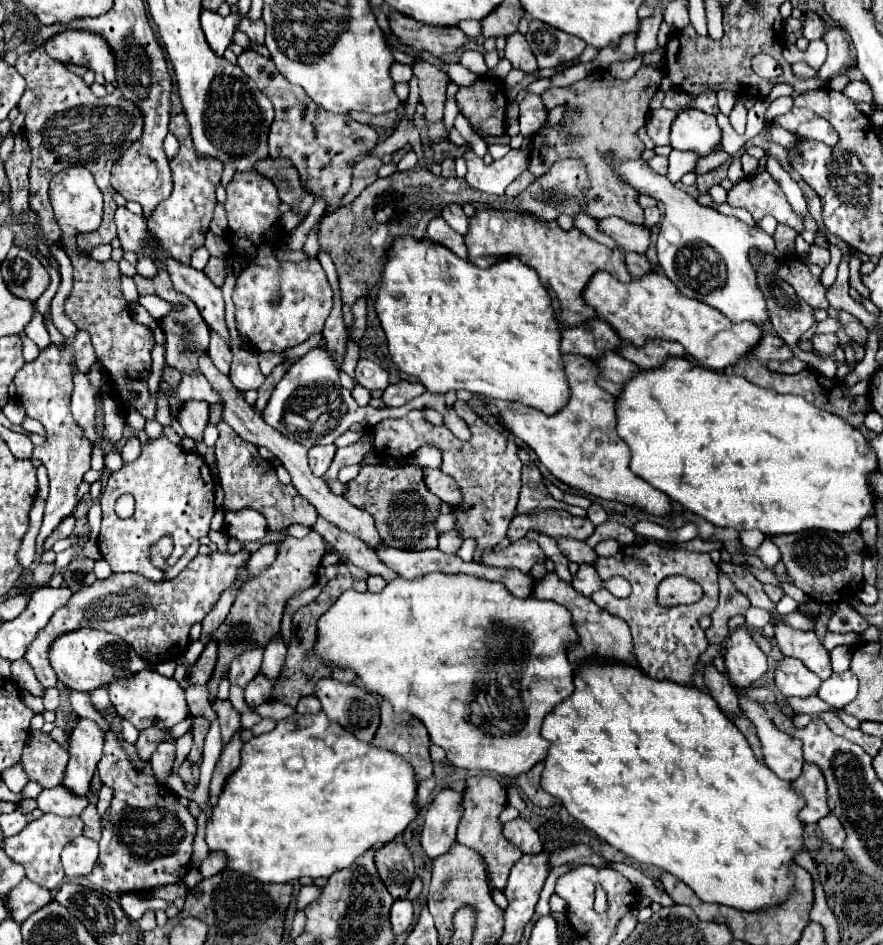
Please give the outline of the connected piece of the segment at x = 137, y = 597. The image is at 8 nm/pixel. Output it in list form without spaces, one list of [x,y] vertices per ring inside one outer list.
[[[214,551],[208,555],[196,555],[176,579],[160,583],[154,583],[136,573],[114,573],[104,581],[96,581],[94,585],[76,591],[70,601],[52,615],[46,629],[42,629],[34,643],[30,643],[30,649],[26,649],[26,661],[44,687],[54,687],[58,677],[48,661],[50,641],[62,633],[70,633],[82,627],[104,629],[124,637],[136,649],[136,653],[152,665],[178,659],[184,653],[184,647],[188,647],[188,633],[192,625],[200,623],[206,613],[210,613],[214,601],[218,601],[218,597],[234,583],[238,567],[248,557],[248,551]]]

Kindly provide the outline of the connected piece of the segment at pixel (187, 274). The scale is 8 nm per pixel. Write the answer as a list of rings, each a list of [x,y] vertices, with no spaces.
[[[168,255],[162,261],[168,265],[168,273],[174,287],[198,305],[210,329],[214,329],[214,333],[218,333],[230,347],[230,333],[224,321],[224,299],[220,287],[216,287],[202,271],[182,265]]]

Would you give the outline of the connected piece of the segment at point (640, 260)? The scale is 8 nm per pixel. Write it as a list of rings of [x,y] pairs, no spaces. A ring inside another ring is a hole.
[[[626,253],[626,265],[628,265],[628,271],[634,279],[642,279],[644,275],[652,273],[652,271],[658,271],[658,267],[654,267],[648,257],[642,257],[638,253]]]

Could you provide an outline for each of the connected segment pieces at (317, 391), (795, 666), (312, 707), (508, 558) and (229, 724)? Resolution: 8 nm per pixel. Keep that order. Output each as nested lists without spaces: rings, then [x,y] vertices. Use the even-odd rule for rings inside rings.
[[[312,349],[306,353],[288,373],[286,377],[276,385],[266,409],[262,411],[262,419],[278,429],[284,437],[290,437],[292,441],[314,447],[314,445],[330,445],[334,439],[338,439],[344,431],[348,431],[354,423],[360,423],[364,427],[374,427],[378,421],[387,418],[401,418],[411,410],[422,410],[425,407],[434,407],[436,411],[444,411],[446,401],[444,393],[422,393],[409,403],[398,408],[384,407],[383,409],[364,409],[360,407],[348,389],[342,389],[338,385],[338,367],[330,359],[326,349]],[[302,387],[302,389],[298,389]]]
[[[782,659],[776,667],[776,687],[786,697],[812,697],[818,695],[822,679],[814,675],[802,661],[798,659]]]
[[[310,695],[310,697],[302,697],[302,701],[298,703],[298,707],[296,707],[296,711],[300,713],[300,715],[306,715],[306,713],[318,713],[322,707],[320,707],[320,701],[314,697],[314,695]]]
[[[526,537],[508,545],[506,549],[500,551],[490,551],[484,557],[486,565],[496,565],[496,567],[516,567],[522,573],[530,573],[530,569],[536,563],[546,563],[546,555],[538,547],[536,541],[528,541]]]
[[[216,701],[216,703],[212,703],[212,707],[218,713],[218,721],[222,727],[222,741],[226,745],[226,741],[230,741],[230,737],[242,729],[240,713],[232,707],[230,701]]]

